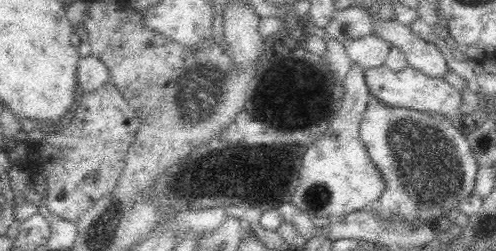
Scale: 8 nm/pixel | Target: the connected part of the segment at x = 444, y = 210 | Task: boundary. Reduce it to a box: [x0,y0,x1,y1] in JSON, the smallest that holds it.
[360,99,480,229]

